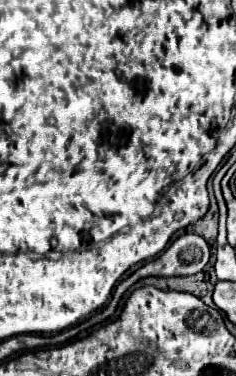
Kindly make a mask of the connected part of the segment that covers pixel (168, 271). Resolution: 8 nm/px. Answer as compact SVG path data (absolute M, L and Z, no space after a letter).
M185 233L185 235L181 235L179 239L173 241L173 245L171 245L163 255L159 255L157 259L145 263L145 267L136 270L133 274L116 285L111 295L112 299L106 304L105 308L101 310L105 311L105 320L114 314L125 292L140 279L145 279L145 277L189 277L189 275L201 273L207 263L209 263L209 245L207 245L207 241L205 241L203 237L199 237L199 235L195 235L195 233Z

